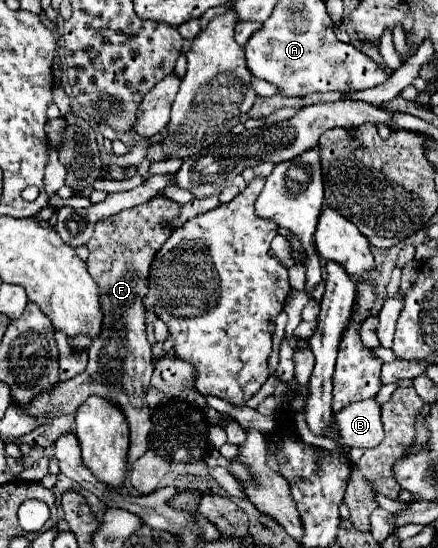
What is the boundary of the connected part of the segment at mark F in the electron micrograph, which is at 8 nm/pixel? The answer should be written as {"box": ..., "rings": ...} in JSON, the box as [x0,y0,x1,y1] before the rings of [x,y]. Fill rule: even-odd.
{"box":[17,198,179,464],"rings":[[[153,198],[141,206],[129,208],[95,224],[95,232],[87,242],[89,258],[87,266],[91,276],[99,284],[101,308],[103,308],[103,332],[99,340],[91,344],[91,362],[87,370],[71,380],[59,382],[45,392],[39,392],[29,404],[17,404],[25,414],[33,418],[57,418],[61,414],[77,414],[81,404],[89,396],[101,396],[115,404],[127,418],[131,444],[129,464],[135,462],[147,450],[149,434],[149,406],[145,392],[153,374],[151,344],[145,338],[145,308],[143,294],[147,294],[149,266],[157,250],[171,234],[169,220],[179,214],[179,204],[169,198]]]}

